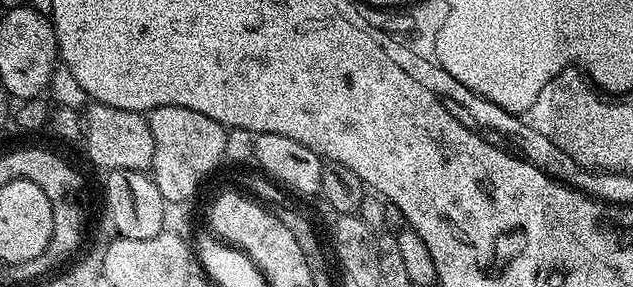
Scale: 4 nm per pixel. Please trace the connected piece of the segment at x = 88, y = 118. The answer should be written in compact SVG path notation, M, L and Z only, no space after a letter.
M88 104L83 117L82 144L87 144L87 157L102 171L120 169L121 171L137 171L147 173L153 163L153 131L149 127L147 117L137 111L121 111L121 107Z

